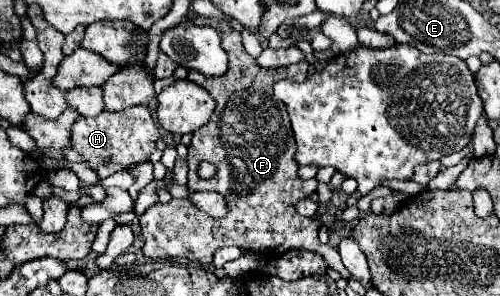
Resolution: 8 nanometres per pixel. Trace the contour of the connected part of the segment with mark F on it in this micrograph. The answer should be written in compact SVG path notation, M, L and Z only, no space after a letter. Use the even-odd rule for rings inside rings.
M236 29L222 33L222 47L230 59L226 75L204 77L202 73L190 71L186 77L206 89L216 101L210 123L192 133L186 185L190 191L216 191L224 195L230 211L224 219L214 219L192 203L186 203L186 199L154 203L140 215L140 227L146 241L142 253L150 259L186 259L206 267L212 265L214 251L226 245L238 245L244 251L262 253L268 259L276 259L290 249L308 249L320 253L328 267L336 269L344 279L350 279L350 271L342 265L338 249L320 243L318 221L314 217L302 217L296 211L296 203L310 197L316 191L318 181L304 181L298 177L300 165L294 159L296 141L290 117L284 103L272 93L272 85L280 79L306 79L308 63L300 61L288 67L264 69L246 53L242 35ZM204 159L218 167L218 173L208 181L202 181L196 175L198 163Z

